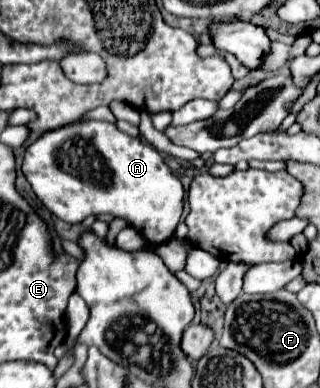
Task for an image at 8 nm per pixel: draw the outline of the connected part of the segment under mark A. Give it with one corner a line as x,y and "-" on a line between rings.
75,121
53,131
45,131
27,151
23,159
23,175
29,181
37,199
59,219
67,223
81,223
87,215
115,213
137,229
151,245
169,241
183,213
183,185
167,167
157,149
139,137
129,137
117,125
107,121

